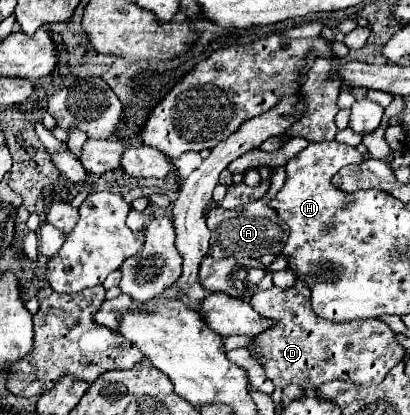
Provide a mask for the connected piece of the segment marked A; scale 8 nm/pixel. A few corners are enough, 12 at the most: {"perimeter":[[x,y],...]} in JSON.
{"perimeter":[[285,167],[265,197],[233,211],[211,209],[211,255],[261,259],[279,255],[287,227],[269,201]]}

